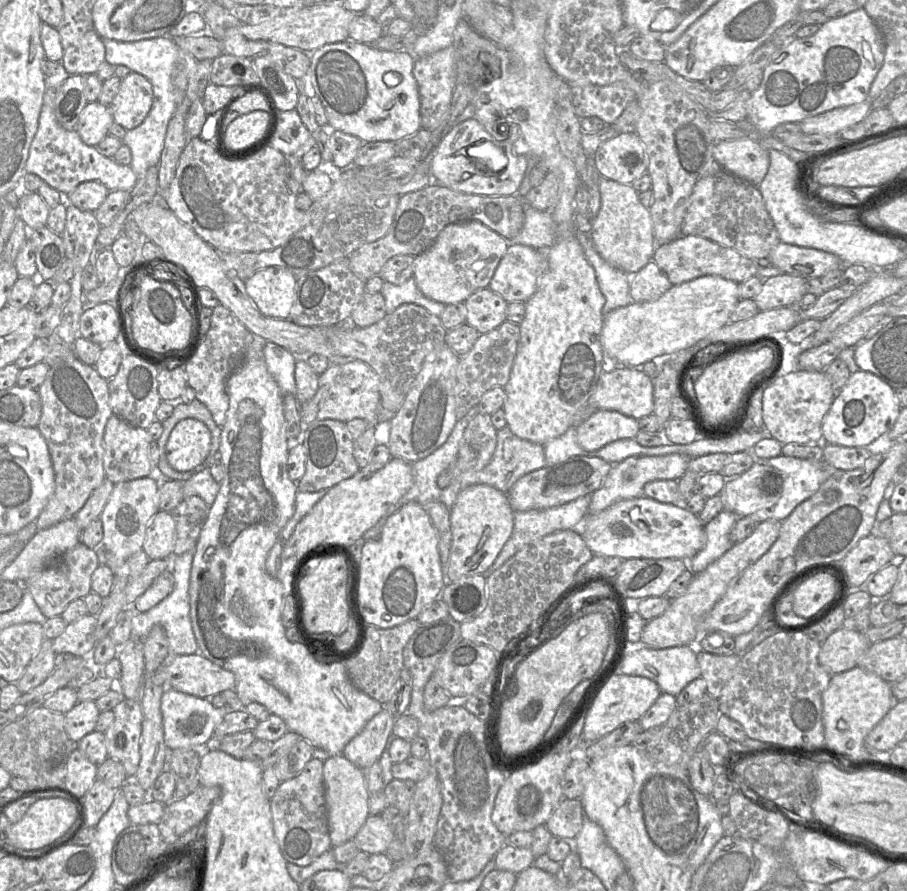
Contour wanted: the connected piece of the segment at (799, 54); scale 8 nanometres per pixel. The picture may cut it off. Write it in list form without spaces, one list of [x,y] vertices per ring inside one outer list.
[[[864,7],[827,19],[815,34],[804,38],[793,37],[772,55],[763,69],[759,87],[751,93],[748,119],[759,133],[770,134],[781,123],[800,123],[808,117],[863,102],[869,99],[871,84],[883,61],[883,35]]]

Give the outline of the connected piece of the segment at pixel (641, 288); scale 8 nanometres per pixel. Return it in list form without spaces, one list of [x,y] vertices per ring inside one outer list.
[[[649,261],[643,268],[630,277],[629,292],[632,302],[655,301],[672,287],[666,275],[654,261]]]

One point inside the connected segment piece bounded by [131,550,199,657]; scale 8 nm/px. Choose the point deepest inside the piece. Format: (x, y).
(173, 613)

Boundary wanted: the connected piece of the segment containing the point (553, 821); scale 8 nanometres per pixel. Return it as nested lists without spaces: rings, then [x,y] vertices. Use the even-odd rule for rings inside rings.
[[[562,799],[545,826],[553,836],[574,840],[582,828],[583,821],[584,811],[580,799]]]

